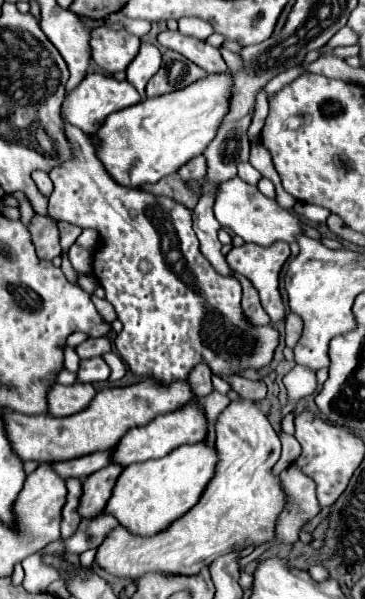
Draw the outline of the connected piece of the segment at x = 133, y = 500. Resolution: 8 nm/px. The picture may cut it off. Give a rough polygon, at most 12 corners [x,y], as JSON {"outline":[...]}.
{"outline":[[215,446],[129,464],[105,512],[153,536],[199,502]]}

